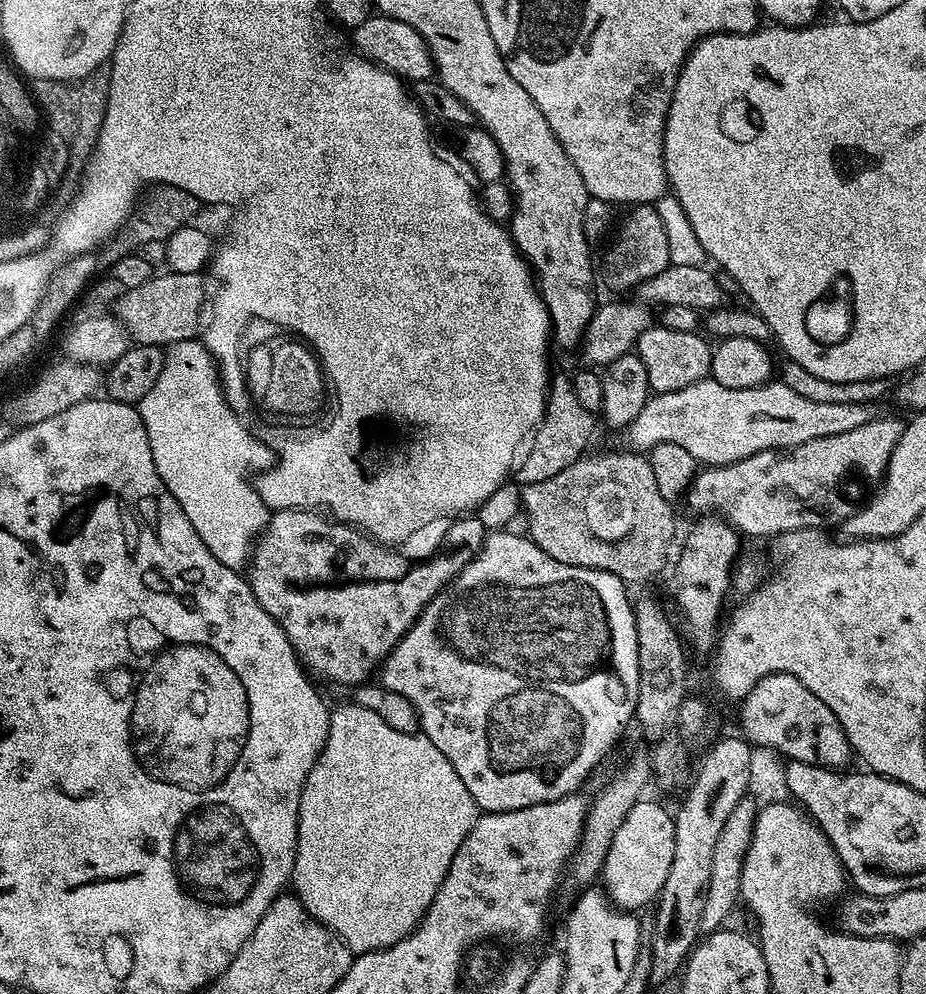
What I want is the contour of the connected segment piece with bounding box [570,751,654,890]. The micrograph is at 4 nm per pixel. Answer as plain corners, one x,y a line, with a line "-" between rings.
636,752
628,760
624,773
617,780
612,780
600,792
600,797
588,809
588,817
584,819
584,832
580,835
580,846
570,861
570,876
577,884
577,889
584,890
595,885
601,879
606,862
606,854
610,850
610,842
614,842
614,834
618,826
622,826
622,818
630,814
630,810
645,795
644,787
653,779
652,761
649,753

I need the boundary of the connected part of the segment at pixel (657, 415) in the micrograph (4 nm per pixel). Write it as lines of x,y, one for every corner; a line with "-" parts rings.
705,378
690,386
682,386
682,390
649,395
646,406
642,406
642,414
628,425
626,435
632,439
633,449
650,450
662,442
674,442
674,446
683,446
701,465
715,466
742,462
742,458
750,458
759,452
787,450
830,434
846,434
846,430
854,430
854,426
870,422
874,418
872,410
867,404
854,402
810,402
810,398
794,394
790,386
779,382
767,382
752,389
731,389

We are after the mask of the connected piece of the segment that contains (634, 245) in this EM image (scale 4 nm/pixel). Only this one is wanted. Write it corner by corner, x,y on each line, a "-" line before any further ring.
636,206
631,209
632,212
624,221
620,224
620,229
616,232
616,237
612,240
612,245
604,252
604,276
602,272
602,280
609,284
610,287
616,291
616,294
628,294
631,293
636,287
638,287
642,282
646,282
646,278
654,278
654,274
662,274
662,270
666,270
666,266
670,264
670,245
666,243
666,230
662,230
662,218
658,218
655,207
652,206

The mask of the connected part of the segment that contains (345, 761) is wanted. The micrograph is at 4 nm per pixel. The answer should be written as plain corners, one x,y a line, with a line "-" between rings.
364,704
333,707
328,718
326,746
318,762
314,762
298,802
298,842
290,881
291,891
302,902
302,906
306,906
308,913
335,932
354,954
389,948
394,946
394,942
409,936
420,925
420,919
426,914
430,902
434,902
434,894
438,894
438,886
442,886
442,878
446,878
450,870
450,862
454,862
454,854
458,854
458,846
466,842
466,834
470,834
477,819
478,809
474,798
470,798
470,790
466,790
462,778
458,778
458,770
446,762
446,754
442,754
442,750
438,750
430,738
416,730
403,732
400,728
391,728
374,709

